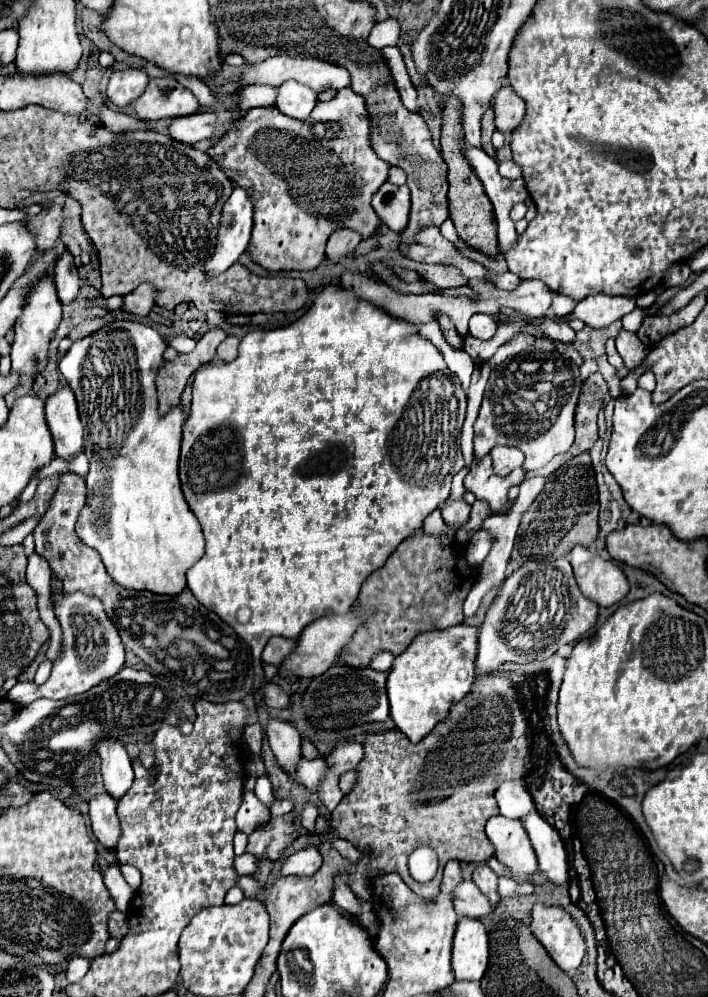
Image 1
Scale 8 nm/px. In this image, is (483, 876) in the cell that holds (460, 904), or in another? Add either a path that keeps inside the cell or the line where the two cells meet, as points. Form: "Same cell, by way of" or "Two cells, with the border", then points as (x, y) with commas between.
Two cells, with the border (472, 880), (475, 882), (475, 885), (477, 885), (477, 887), (479, 887), (479, 889), (491, 900), (491, 903), (493, 904), (493, 909), (495, 910)

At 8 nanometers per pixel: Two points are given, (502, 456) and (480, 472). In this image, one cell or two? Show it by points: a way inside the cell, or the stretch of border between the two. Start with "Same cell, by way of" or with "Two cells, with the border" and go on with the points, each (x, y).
Two cells, with the border (489, 455), (492, 457), (492, 464), (497, 475), (509, 475), (509, 473), (512, 473), (515, 469), (523, 468)

